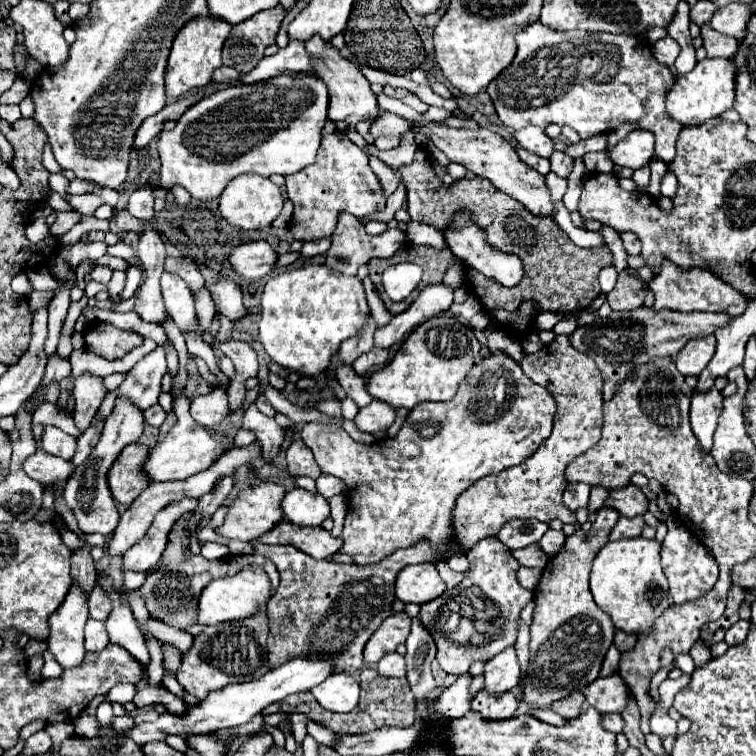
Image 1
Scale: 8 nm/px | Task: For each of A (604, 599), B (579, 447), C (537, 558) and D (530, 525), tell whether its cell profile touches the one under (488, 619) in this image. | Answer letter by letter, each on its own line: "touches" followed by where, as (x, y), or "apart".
A: apart
B: touches (480, 539)
C: touches (514, 558)
D: touches (503, 543)

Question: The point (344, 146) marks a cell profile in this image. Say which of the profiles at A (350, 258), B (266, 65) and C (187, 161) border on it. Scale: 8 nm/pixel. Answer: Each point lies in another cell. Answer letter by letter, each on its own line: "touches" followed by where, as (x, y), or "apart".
A: touches (338, 218)
B: apart
C: touches (307, 165)

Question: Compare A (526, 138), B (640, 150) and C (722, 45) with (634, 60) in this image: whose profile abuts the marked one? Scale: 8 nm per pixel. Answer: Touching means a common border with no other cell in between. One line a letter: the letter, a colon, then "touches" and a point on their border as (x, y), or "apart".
A: touches (528, 125)
B: touches (653, 137)
C: apart

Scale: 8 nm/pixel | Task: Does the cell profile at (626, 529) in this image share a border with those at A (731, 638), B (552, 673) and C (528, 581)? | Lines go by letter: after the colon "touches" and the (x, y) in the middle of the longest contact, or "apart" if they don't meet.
A: apart
B: touches (612, 528)
C: apart

